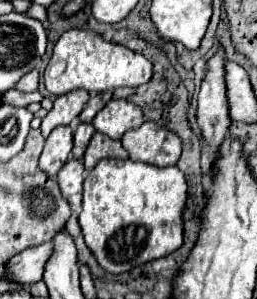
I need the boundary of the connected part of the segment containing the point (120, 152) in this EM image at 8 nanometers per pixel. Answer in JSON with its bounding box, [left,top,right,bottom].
[83,133,127,171]

